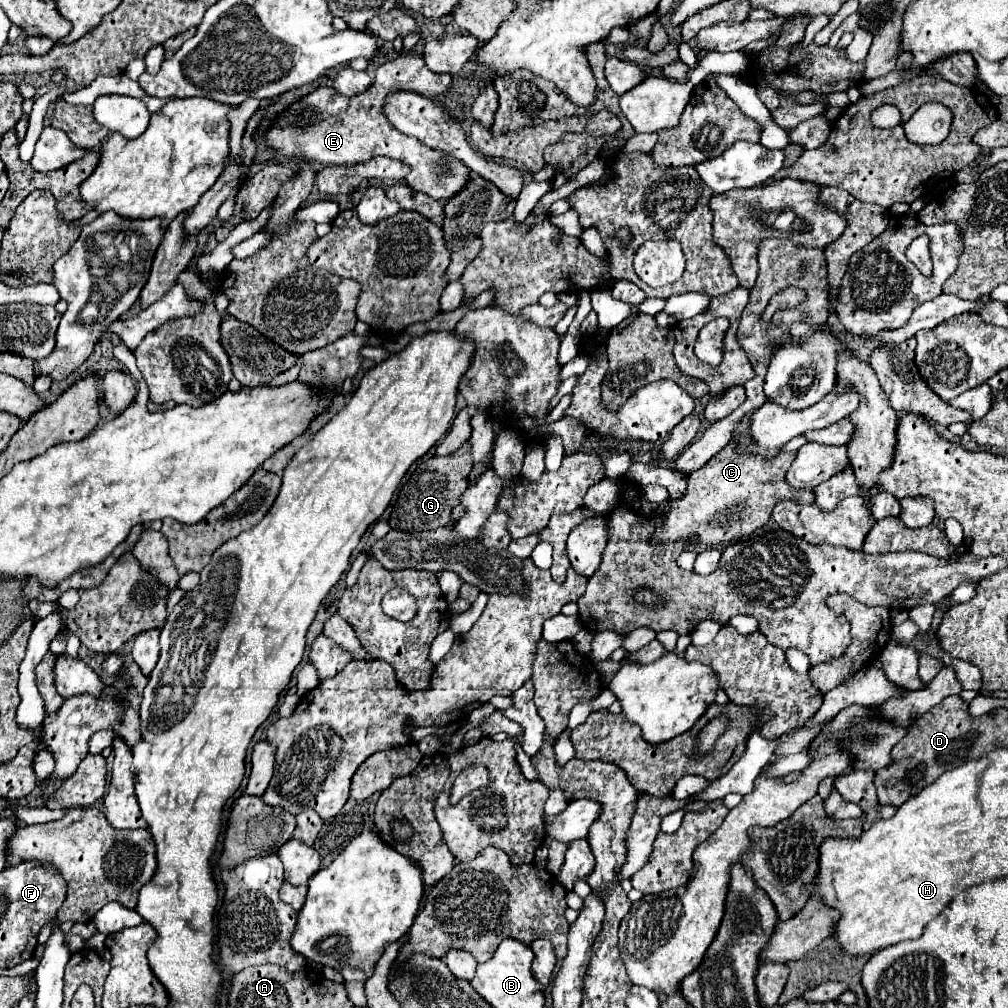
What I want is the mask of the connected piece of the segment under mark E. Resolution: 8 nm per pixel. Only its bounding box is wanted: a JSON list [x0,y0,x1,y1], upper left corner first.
[266,52,472,202]

